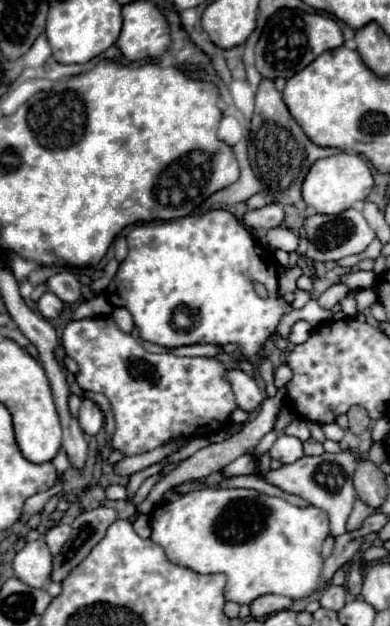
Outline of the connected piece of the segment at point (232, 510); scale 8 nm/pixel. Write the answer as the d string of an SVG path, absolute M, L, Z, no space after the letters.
M203 489L203 491L191 491L183 497L179 497L177 501L173 501L173 503L165 503L165 501L159 503L151 511L149 521L151 521L151 539L165 549L167 557L173 563L189 567L197 573L223 573L227 577L227 583L225 583L225 589L223 589L223 595L225 595L227 601L235 601L239 605L249 605L253 599L257 599L261 595L267 595L267 593L285 595L285 597L291 597L291 599L307 599L307 597L317 595L319 591L323 591L327 587L327 583L321 577L321 569L323 569L321 545L323 545L325 537L329 535L329 519L325 515L325 511L321 511L317 507L295 507L295 505L287 503L285 499L281 499L281 497L269 497L269 495L263 495L255 489Z

